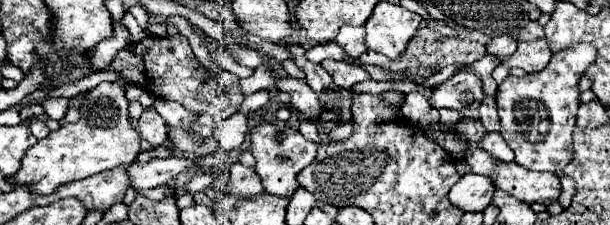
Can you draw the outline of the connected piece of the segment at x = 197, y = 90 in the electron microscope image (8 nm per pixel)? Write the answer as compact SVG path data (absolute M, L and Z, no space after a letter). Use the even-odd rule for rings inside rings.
M146 36L140 44L130 46L128 50L120 50L116 54L116 58L112 60L110 68L120 70L122 76L126 76L130 82L140 84L140 86L148 86L148 90L152 88L152 92L160 98L168 98L168 100L176 100L180 102L184 108L198 112L200 118L196 120L196 130L180 130L180 128L170 128L168 130L168 138L172 140L176 150L194 154L194 156L204 156L216 150L218 142L214 138L214 128L230 118L234 112L238 112L238 106L242 104L244 96L240 94L240 86L222 86L214 76L206 76L206 72L200 68L200 64L196 62L192 48L188 44L188 40L184 36L166 36L166 38L154 38L154 36ZM220 90L228 90L230 96L218 96ZM194 134L200 138L200 142L194 138Z

